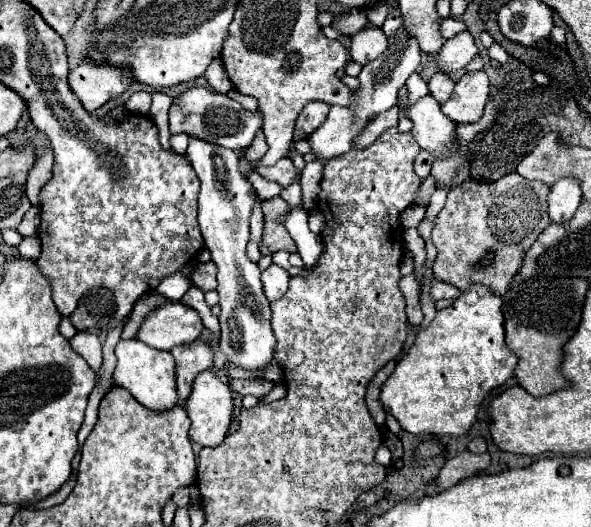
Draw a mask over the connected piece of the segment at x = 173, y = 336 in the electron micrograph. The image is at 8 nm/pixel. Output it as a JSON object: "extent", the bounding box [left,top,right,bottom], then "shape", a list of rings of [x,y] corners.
{"extent":[136,300,204,350],"shape":[[[168,300],[162,308],[150,312],[146,316],[146,320],[140,326],[136,338],[142,340],[144,344],[150,344],[152,348],[158,348],[158,350],[172,350],[174,346],[190,346],[190,344],[194,344],[202,334],[204,334],[204,324],[202,324],[200,314],[196,310],[180,304],[180,302]]]}

